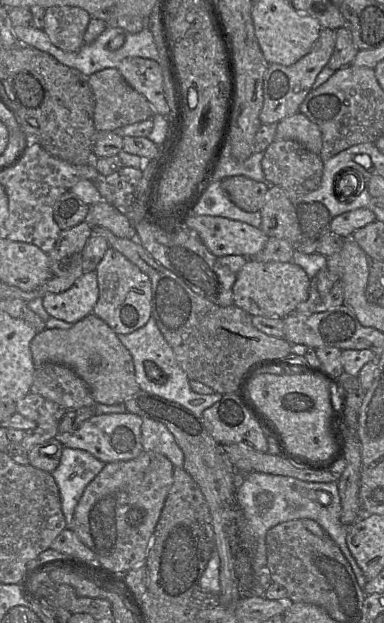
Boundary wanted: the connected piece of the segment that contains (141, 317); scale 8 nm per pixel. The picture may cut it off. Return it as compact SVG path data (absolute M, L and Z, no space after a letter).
M109 247L96 270L99 297L92 314L102 319L117 334L129 334L143 327L152 316L150 278L122 253Z

